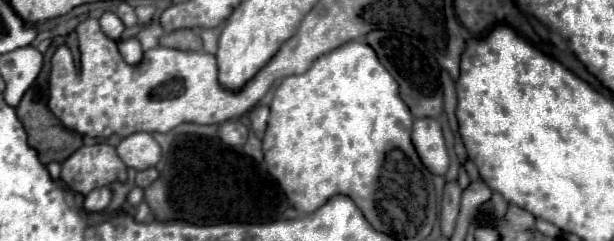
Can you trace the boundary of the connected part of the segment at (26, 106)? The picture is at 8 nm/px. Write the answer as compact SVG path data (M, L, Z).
M30 88L16 108L16 114L28 134L28 142L38 152L42 164L62 164L82 146L82 136L64 128L62 122L48 110L48 106L42 104L42 100L32 100L32 96L36 96L36 92Z

